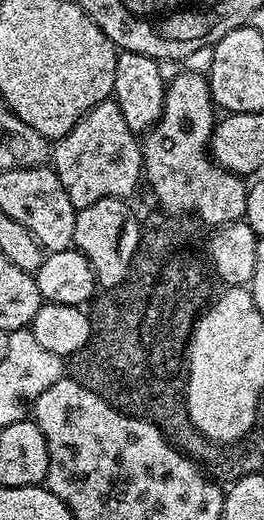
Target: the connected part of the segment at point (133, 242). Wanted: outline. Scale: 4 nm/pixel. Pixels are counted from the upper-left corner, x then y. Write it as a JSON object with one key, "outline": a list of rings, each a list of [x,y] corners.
{"outline":[[[113,196],[100,198],[100,202],[92,202],[92,206],[84,206],[76,211],[73,247],[88,258],[94,271],[94,283],[102,290],[120,286],[120,282],[126,280],[140,242],[140,216],[126,204],[129,203],[125,199]]]}

